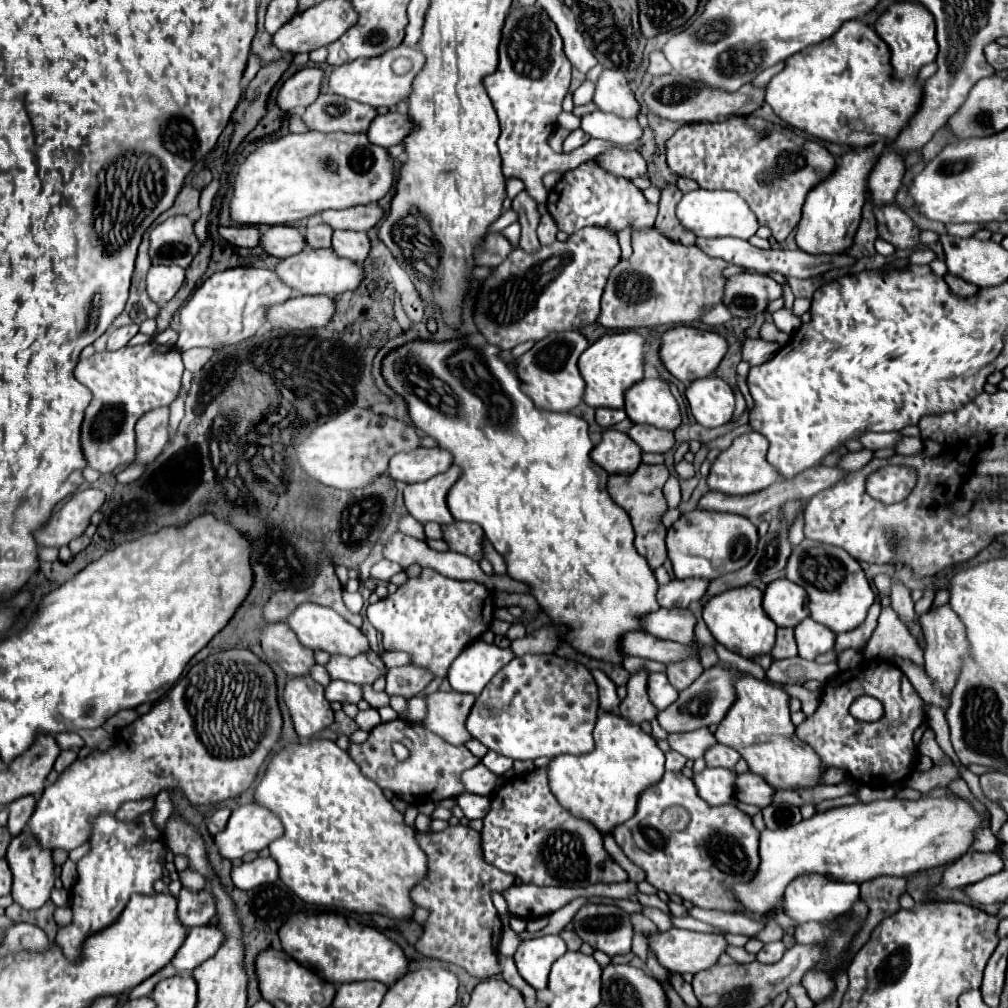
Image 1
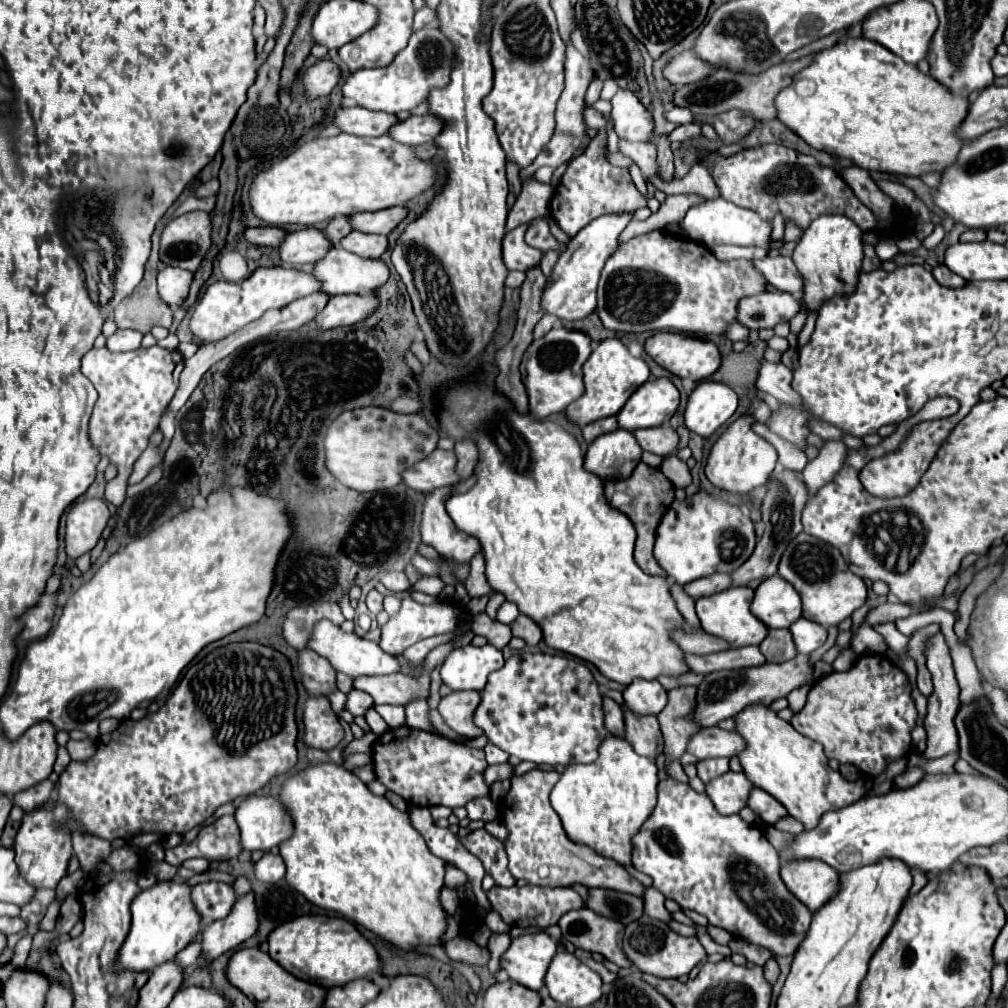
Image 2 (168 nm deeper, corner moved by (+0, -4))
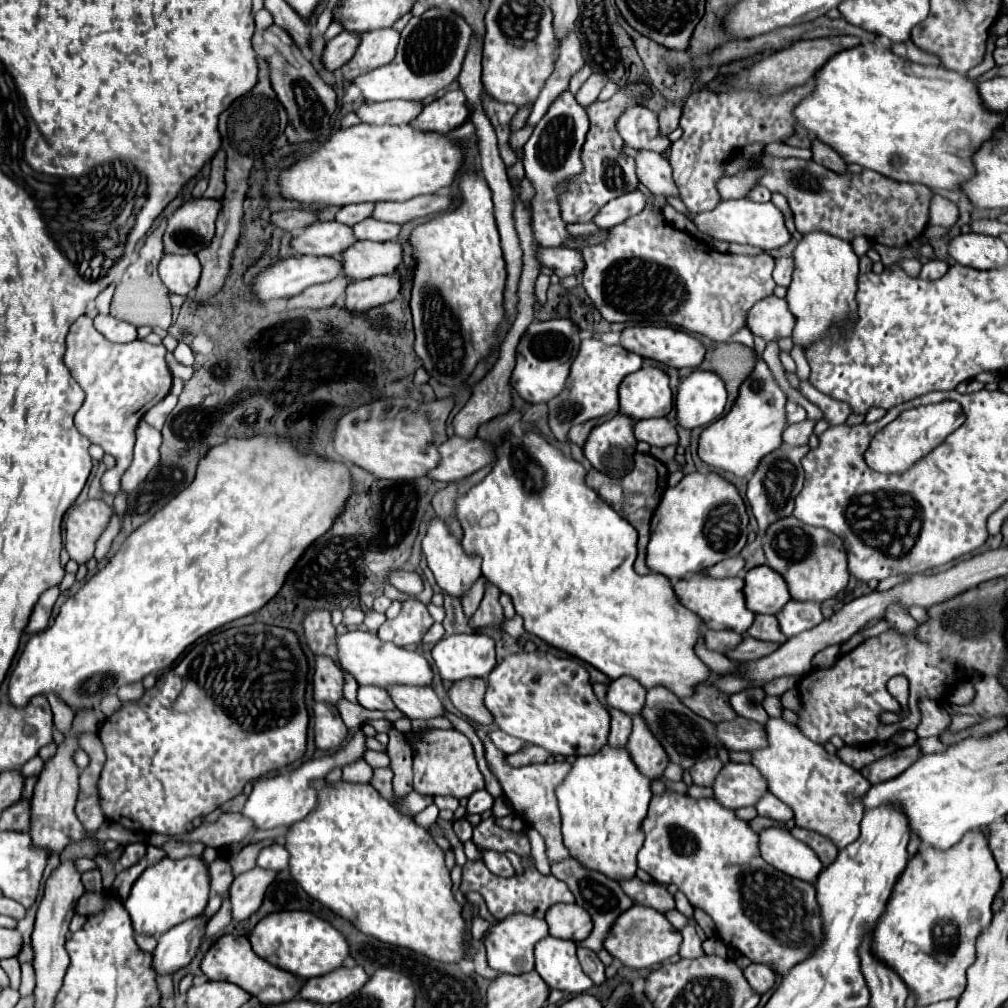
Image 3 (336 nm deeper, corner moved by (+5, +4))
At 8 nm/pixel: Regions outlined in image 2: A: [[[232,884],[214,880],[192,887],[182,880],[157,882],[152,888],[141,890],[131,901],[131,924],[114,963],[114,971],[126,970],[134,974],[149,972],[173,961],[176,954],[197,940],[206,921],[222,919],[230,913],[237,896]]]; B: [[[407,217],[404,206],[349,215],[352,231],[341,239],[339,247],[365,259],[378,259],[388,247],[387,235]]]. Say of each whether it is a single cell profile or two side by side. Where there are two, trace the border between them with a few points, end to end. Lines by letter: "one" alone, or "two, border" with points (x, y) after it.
A: two, border (191, 887), (190, 899), (193, 909), (205, 921)
B: two, border (352, 230), (355, 229), (361, 232), (383, 234), (386, 236)

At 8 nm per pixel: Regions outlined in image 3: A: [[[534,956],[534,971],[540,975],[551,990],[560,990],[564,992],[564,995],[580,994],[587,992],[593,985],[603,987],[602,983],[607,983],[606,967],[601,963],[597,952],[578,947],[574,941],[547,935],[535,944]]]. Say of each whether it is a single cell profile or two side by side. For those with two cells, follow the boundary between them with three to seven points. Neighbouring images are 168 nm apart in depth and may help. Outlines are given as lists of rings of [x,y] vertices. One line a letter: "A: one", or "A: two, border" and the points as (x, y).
A: two, border (578, 947), (576, 949), (576, 957), (580, 967), (594, 984)

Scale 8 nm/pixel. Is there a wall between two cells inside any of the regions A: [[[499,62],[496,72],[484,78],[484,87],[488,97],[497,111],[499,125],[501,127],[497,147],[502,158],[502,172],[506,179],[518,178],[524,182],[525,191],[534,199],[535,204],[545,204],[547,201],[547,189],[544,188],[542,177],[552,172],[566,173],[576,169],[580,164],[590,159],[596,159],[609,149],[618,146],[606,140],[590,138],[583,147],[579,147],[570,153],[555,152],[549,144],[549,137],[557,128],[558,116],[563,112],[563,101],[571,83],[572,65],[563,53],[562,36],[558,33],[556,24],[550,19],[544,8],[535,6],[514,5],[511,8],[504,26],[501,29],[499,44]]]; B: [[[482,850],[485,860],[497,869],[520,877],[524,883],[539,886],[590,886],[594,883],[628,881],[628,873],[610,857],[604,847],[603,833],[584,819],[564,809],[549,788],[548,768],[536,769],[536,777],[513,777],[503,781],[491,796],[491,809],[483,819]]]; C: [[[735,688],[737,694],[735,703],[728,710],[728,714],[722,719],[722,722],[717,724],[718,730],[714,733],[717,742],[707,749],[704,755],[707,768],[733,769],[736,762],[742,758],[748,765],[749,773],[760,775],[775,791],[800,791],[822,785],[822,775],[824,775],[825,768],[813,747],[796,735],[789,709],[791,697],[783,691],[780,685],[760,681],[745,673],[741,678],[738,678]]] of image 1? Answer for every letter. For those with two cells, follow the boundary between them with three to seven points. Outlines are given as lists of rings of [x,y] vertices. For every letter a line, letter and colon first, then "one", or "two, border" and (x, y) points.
A: one
B: one
C: two, border (716, 742), (730, 746), (740, 757)

